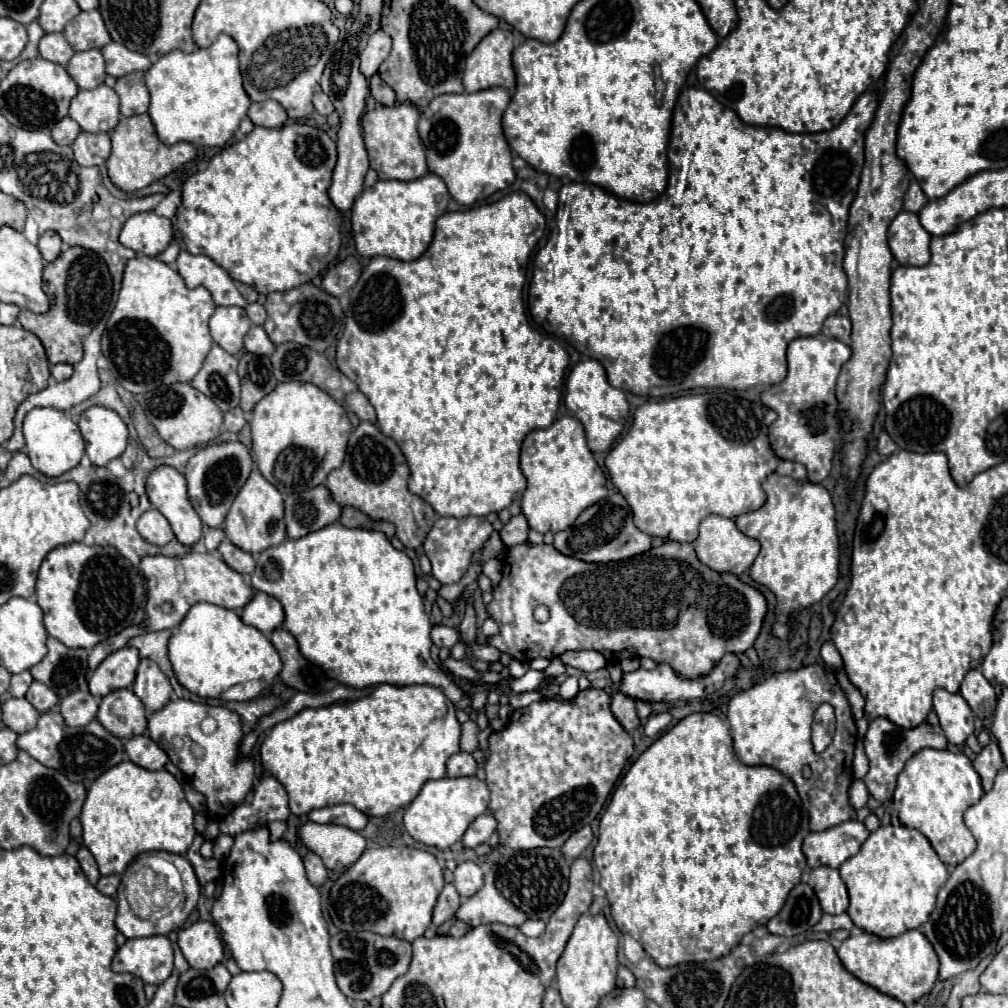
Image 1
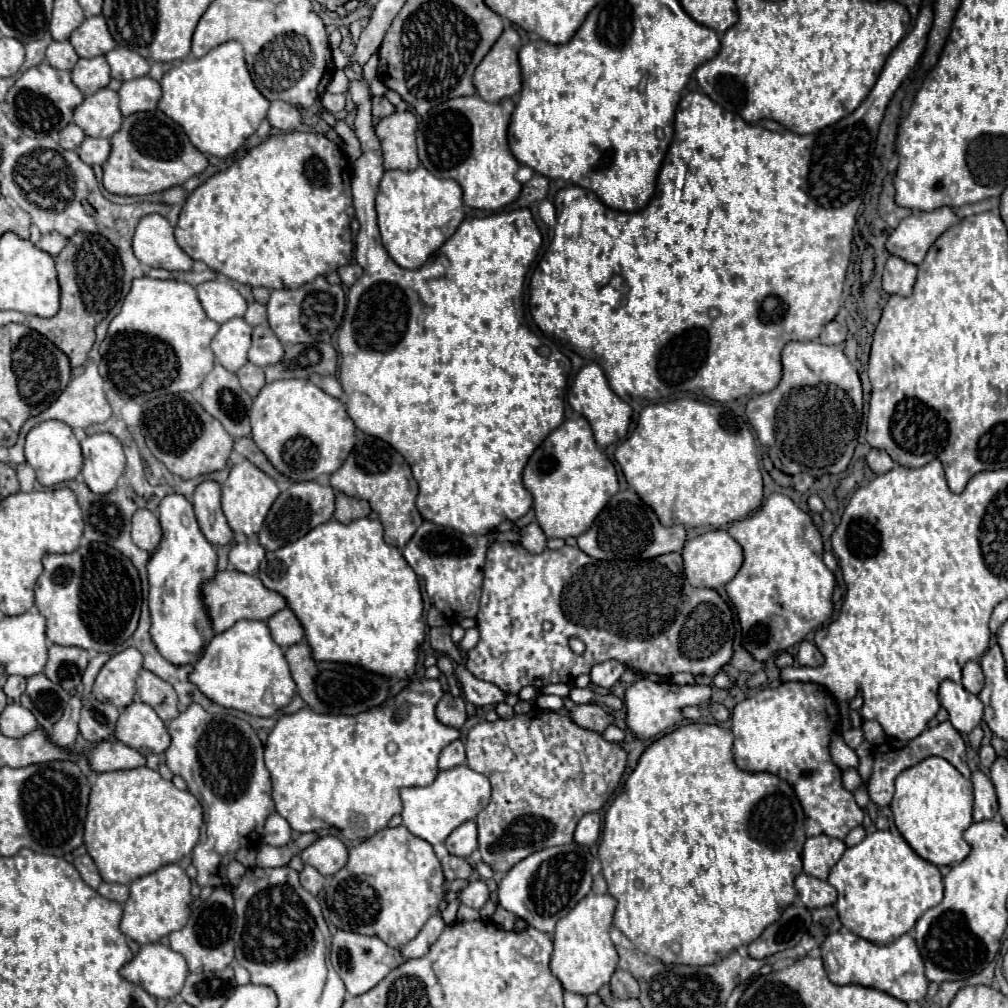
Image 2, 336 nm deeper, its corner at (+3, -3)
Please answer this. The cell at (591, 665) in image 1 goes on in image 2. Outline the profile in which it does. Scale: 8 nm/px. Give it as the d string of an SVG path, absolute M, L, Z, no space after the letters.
M606 660L602 664L594 664L592 670L590 670L590 678L592 678L592 684L596 686L604 686L604 688L610 688L612 684L616 684L622 676L622 672L626 670L626 666L618 660Z

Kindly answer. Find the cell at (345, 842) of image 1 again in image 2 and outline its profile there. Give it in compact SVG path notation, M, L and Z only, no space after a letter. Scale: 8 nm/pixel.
M322 836L312 846L308 846L306 850L302 850L300 858L302 858L304 864L314 866L320 874L332 876L342 866L346 866L348 848L336 836Z

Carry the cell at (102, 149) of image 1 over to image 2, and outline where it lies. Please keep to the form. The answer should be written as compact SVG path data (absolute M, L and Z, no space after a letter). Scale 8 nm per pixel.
M86 136L82 146L78 146L76 152L82 158L82 162L86 162L88 166L104 164L108 160L108 156L110 156L110 140Z

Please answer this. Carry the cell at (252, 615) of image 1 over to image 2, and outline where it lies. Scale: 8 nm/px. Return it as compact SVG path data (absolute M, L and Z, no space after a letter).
M284 608L280 612L276 612L274 616L270 616L266 620L270 634L274 638L274 642L282 644L282 648L288 648L292 644L298 644L304 640L304 630L298 622L298 618L294 616L294 612L290 608Z

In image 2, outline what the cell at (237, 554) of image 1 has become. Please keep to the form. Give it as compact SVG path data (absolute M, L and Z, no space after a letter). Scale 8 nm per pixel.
M244 540L244 542L238 542L238 544L232 546L228 558L230 558L232 568L236 568L240 572L246 572L246 574L254 574L260 560L264 558L264 552L266 550L258 542Z

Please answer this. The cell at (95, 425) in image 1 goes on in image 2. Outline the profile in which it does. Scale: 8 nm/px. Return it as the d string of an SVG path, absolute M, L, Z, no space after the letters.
M108 432L86 436L82 440L82 454L82 476L88 488L94 494L108 494L114 490L126 464L120 440Z

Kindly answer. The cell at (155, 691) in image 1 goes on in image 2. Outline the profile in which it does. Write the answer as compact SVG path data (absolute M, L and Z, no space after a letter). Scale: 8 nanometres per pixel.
M142 670L136 680L136 694L142 702L146 702L164 722L170 722L180 714L176 691L166 680L150 674L150 670Z

